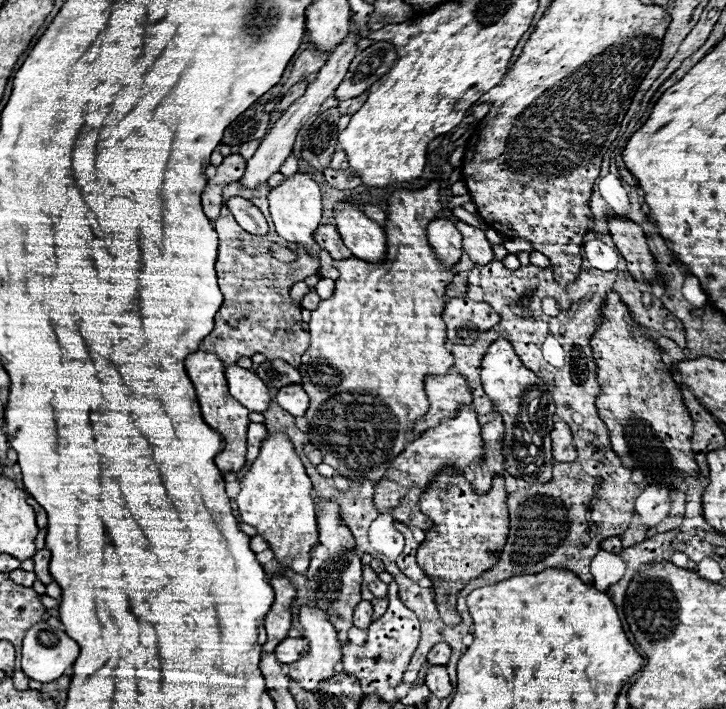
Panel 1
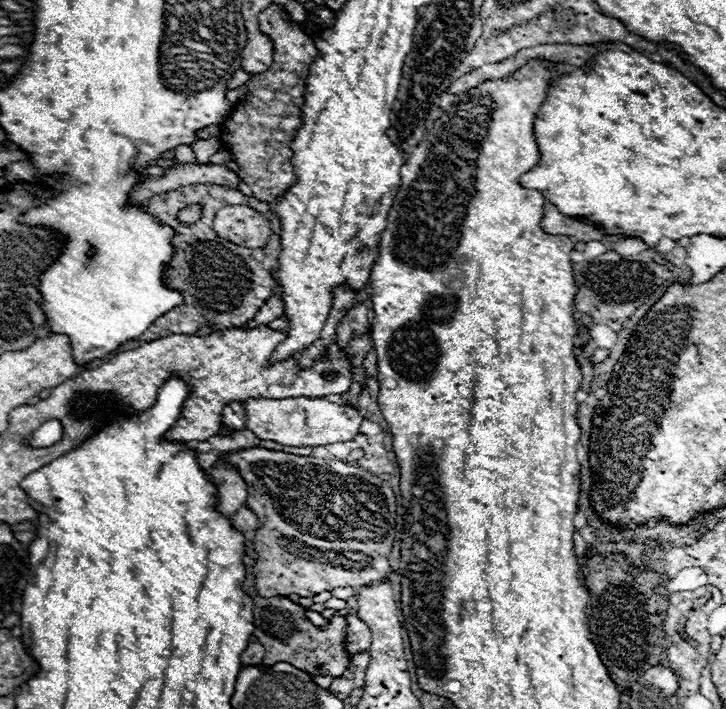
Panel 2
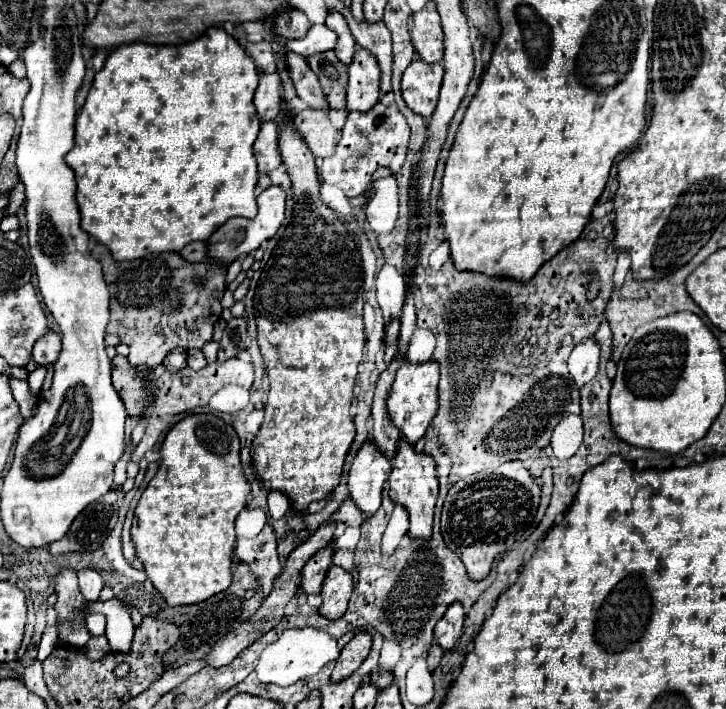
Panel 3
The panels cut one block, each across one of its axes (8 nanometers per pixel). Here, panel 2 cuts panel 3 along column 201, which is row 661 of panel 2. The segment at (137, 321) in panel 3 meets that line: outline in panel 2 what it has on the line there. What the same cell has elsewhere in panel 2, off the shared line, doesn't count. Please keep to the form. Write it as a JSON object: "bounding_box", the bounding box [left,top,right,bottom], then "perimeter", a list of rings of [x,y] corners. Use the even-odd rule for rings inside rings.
{"bounding_box":[248,592,348,676],"perimeter":[[[248,592],[254,600],[254,634],[250,642],[262,644],[266,650],[274,652],[272,656],[264,656],[264,664],[272,666],[276,662],[288,662],[298,670],[304,670],[312,676],[342,676],[348,668],[348,652],[346,652],[346,630],[348,622],[344,616],[334,616],[324,628],[314,626],[306,618],[306,608],[290,602],[286,596],[262,598],[260,594]]]}

